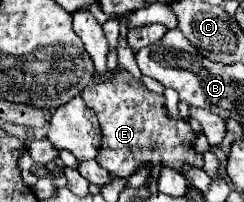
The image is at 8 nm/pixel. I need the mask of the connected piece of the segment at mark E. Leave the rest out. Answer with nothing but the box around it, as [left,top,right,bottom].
[80,67,204,179]

